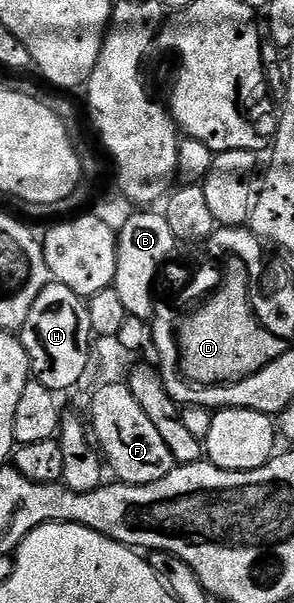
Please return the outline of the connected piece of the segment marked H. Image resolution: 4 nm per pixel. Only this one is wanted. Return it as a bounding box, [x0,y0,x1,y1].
[21,280,93,392]

